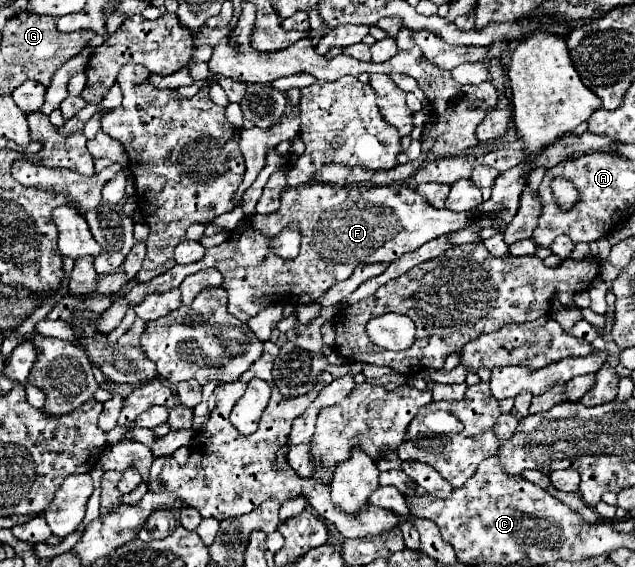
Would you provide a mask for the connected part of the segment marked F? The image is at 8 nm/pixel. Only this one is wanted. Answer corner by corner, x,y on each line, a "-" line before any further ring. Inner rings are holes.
308,185
292,187
282,191
280,209
264,217
244,217
234,235
218,247
206,249
202,261
194,265
174,265
170,271
146,281
134,283
134,287
124,295
124,299
112,303
108,311
102,313
98,329
110,333
126,315
126,311
142,297
150,293
170,291
180,287
180,283
202,269
214,267
224,275
224,287
228,291
228,311
246,323
262,311
262,299
272,297
272,301
286,305
314,303
320,299
334,283
348,279
356,265
360,263
392,263
400,255
422,247
424,243
454,233
466,227
474,227
482,211
470,209
456,213
450,209
434,209
424,195
408,185
386,185
386,187
340,187
340,185
-
292,221
300,223
302,247
300,255
292,261
280,261
268,243

